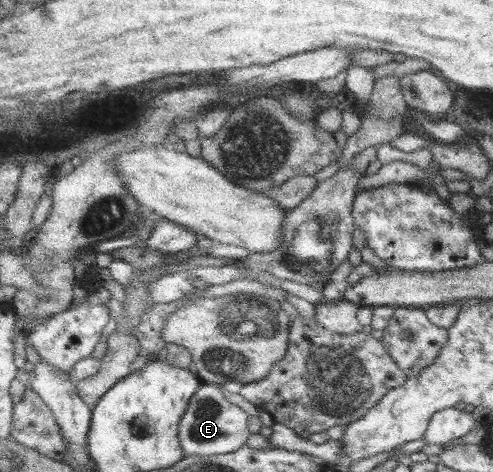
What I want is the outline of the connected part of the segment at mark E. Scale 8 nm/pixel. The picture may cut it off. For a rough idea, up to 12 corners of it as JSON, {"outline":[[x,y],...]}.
{"outline":[[202,383],[178,430],[188,456],[249,444],[249,415]]}

